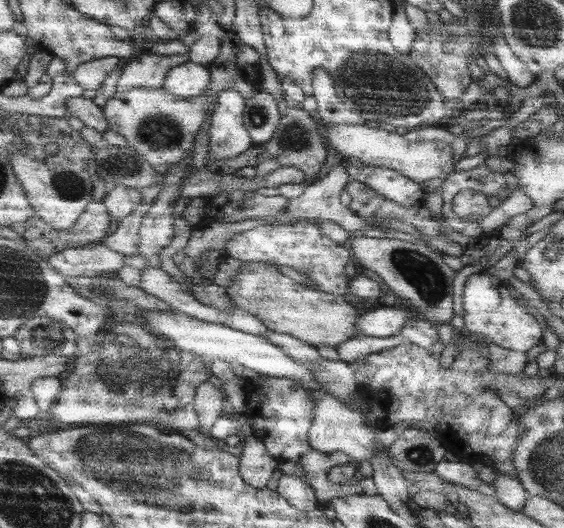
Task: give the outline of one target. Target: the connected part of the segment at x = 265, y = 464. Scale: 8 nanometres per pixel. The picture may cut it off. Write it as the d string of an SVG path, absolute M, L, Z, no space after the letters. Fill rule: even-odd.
M245 412L239 419L241 432L245 435L245 449L241 456L241 473L254 488L266 489L274 478L274 472L282 461L268 452L266 443L259 437L252 419Z

